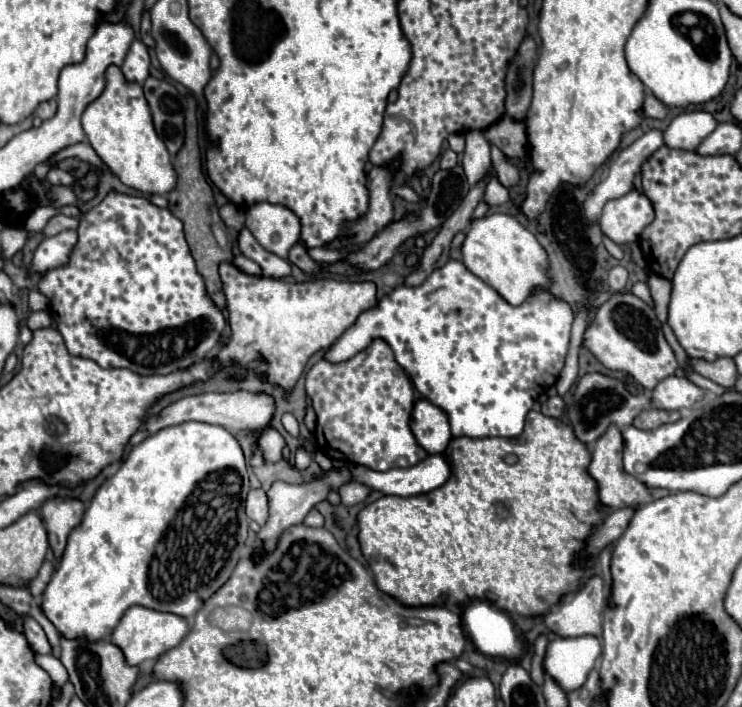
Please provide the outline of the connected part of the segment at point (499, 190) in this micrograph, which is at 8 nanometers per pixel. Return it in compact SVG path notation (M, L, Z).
M492 177L488 187L486 187L486 193L484 193L484 201L488 205L502 205L510 199L510 193L508 189L498 181L498 177Z

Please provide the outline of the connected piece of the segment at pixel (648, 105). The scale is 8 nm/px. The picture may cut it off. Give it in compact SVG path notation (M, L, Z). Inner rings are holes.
M646 91L646 99L644 99L644 115L652 117L652 119L664 119L668 113L666 105L662 105L650 91Z

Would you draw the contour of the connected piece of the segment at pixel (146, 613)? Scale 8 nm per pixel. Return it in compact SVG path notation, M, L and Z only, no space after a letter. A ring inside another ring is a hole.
M132 605L124 617L120 619L120 623L116 625L116 629L112 631L112 643L116 643L124 655L126 661L130 665L138 665L146 659L158 659L164 651L168 651L170 647L176 647L184 635L188 633L188 621L184 617L178 617L174 613L162 613L162 611L154 611L154 609L146 609L142 605Z

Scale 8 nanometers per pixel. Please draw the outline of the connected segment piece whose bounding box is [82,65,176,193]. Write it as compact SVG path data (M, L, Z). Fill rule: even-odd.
M110 65L106 69L106 87L82 113L82 127L92 149L124 185L142 193L168 193L174 189L176 173L164 141L154 131L144 91L138 83L126 81L120 67Z

